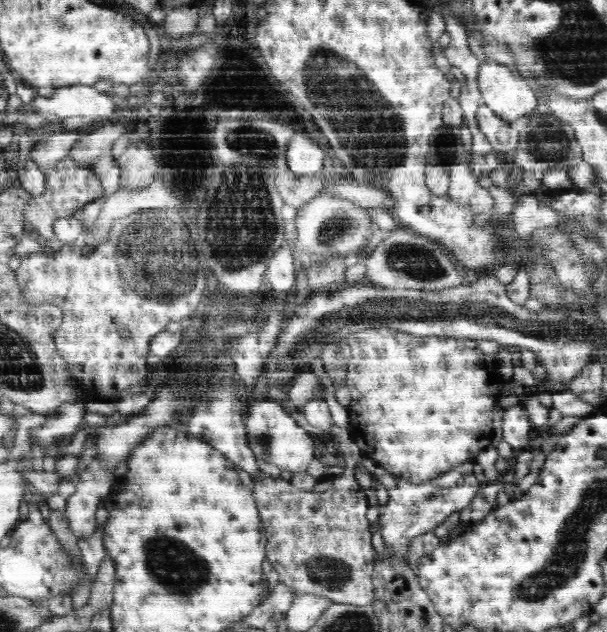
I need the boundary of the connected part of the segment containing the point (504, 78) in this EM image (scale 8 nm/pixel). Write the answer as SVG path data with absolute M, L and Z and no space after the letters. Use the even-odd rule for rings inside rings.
M488 59L481 63L477 75L482 103L501 120L513 122L532 116L541 103L539 95L527 80L508 66Z

